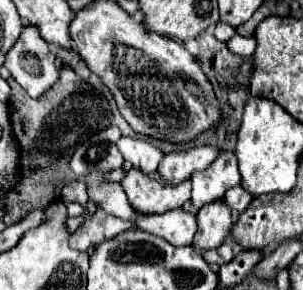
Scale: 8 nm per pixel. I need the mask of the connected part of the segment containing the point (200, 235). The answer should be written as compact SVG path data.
M224 201L206 203L198 211L196 219L198 219L198 231L194 235L194 247L202 251L222 245L234 225L232 211Z

